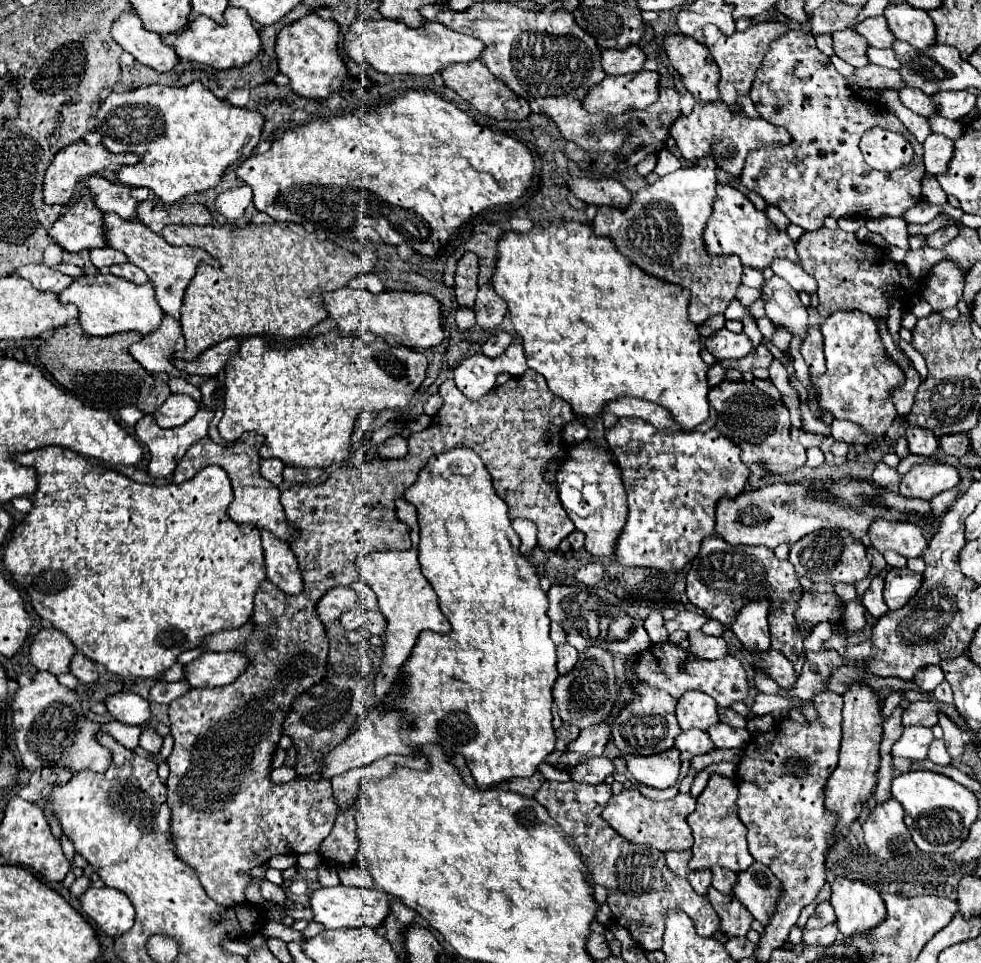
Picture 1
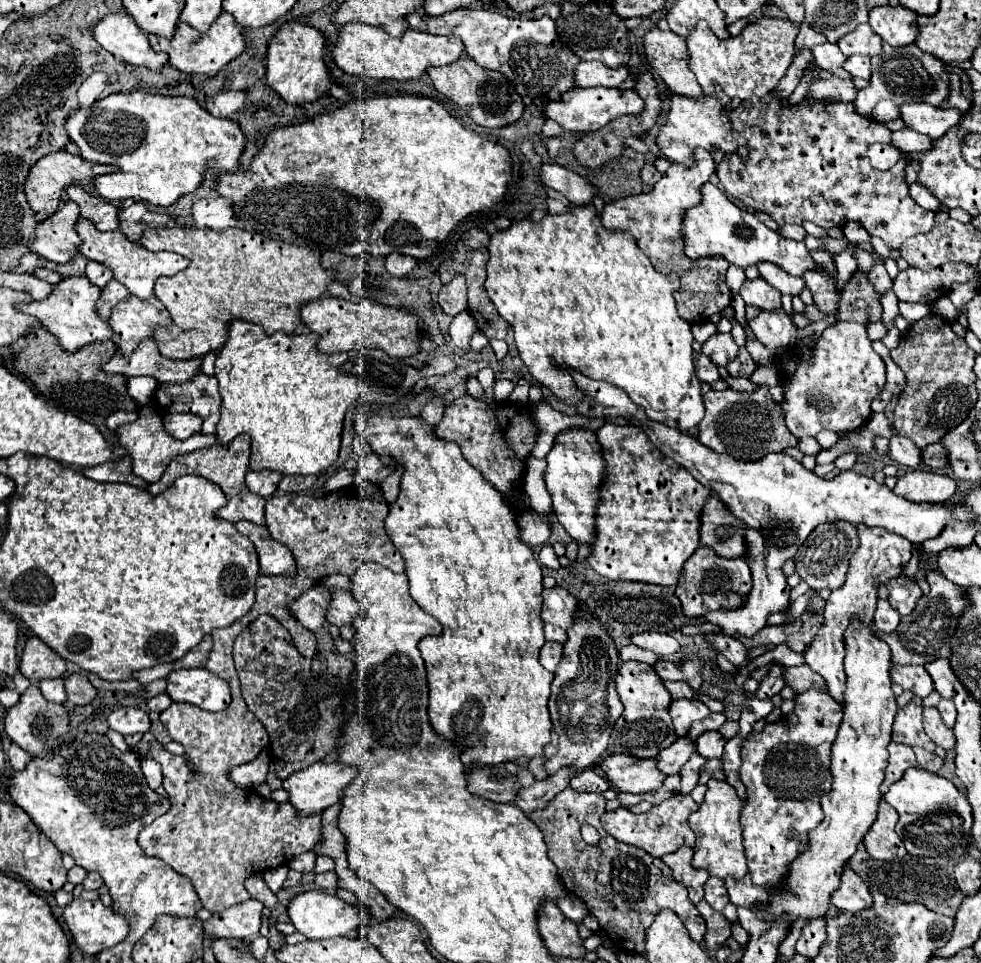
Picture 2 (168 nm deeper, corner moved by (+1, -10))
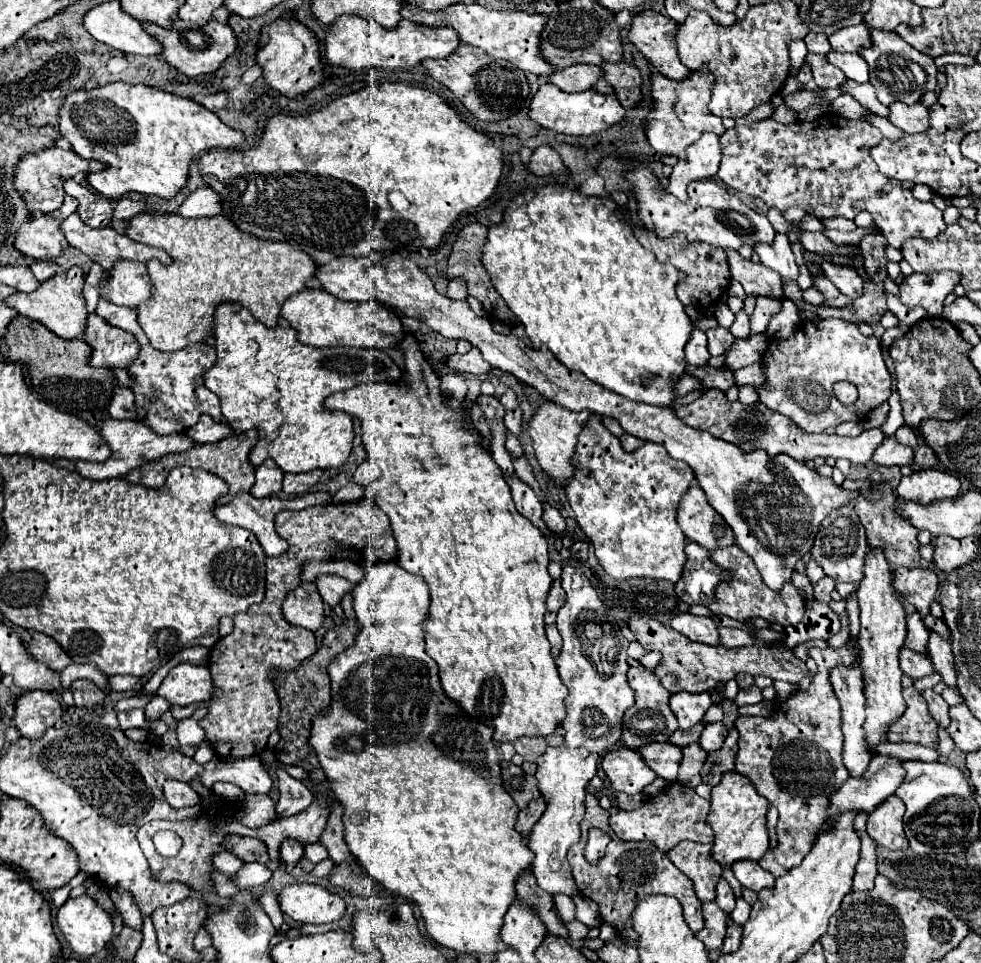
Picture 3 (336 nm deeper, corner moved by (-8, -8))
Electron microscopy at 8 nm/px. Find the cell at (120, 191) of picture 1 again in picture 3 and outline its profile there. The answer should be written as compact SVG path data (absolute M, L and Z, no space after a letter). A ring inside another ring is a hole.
M69 178L65 180L65 192L73 198L79 200L79 208L77 214L81 216L81 220L85 224L89 224L91 228L101 228L107 226L111 222L111 214L113 214L113 204L109 198L93 192L91 188L79 184L77 180Z

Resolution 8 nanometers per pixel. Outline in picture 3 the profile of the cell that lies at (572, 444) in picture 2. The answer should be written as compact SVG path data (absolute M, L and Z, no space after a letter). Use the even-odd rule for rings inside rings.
M541 402L539 408L535 410L535 414L531 416L527 434L533 440L537 462L553 478L553 482L559 484L559 486L563 486L573 474L573 466L569 462L571 462L571 456L575 452L577 436L581 434L583 424L587 422L589 416L591 416L591 412L587 412L587 410L571 412L571 410L565 410L565 408L557 406L557 404L553 404L553 402Z

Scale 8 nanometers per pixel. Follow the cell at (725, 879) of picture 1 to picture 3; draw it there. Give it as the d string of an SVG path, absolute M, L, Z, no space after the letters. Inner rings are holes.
M719 880L719 884L717 884L717 898L715 898L715 902L719 904L719 908L721 910L725 910L727 914L729 912L733 912L733 908L735 908L735 894L733 894L733 888L727 884L727 880Z

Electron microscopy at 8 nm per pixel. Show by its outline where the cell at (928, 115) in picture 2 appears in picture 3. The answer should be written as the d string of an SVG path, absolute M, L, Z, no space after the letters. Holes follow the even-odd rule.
M891 104L889 106L889 116L887 120L897 126L899 130L903 130L905 134L919 134L919 132L925 132L927 130L927 118L929 118L929 110L921 104L913 104L913 106L907 106L907 104Z

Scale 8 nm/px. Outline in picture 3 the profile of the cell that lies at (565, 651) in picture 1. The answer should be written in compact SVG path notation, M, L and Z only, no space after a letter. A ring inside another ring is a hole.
M553 624L553 626L547 626L547 638L549 638L549 642L551 642L551 652L553 652L553 656L557 656L559 650L561 650L561 634L559 634L559 630L557 630L555 624Z

